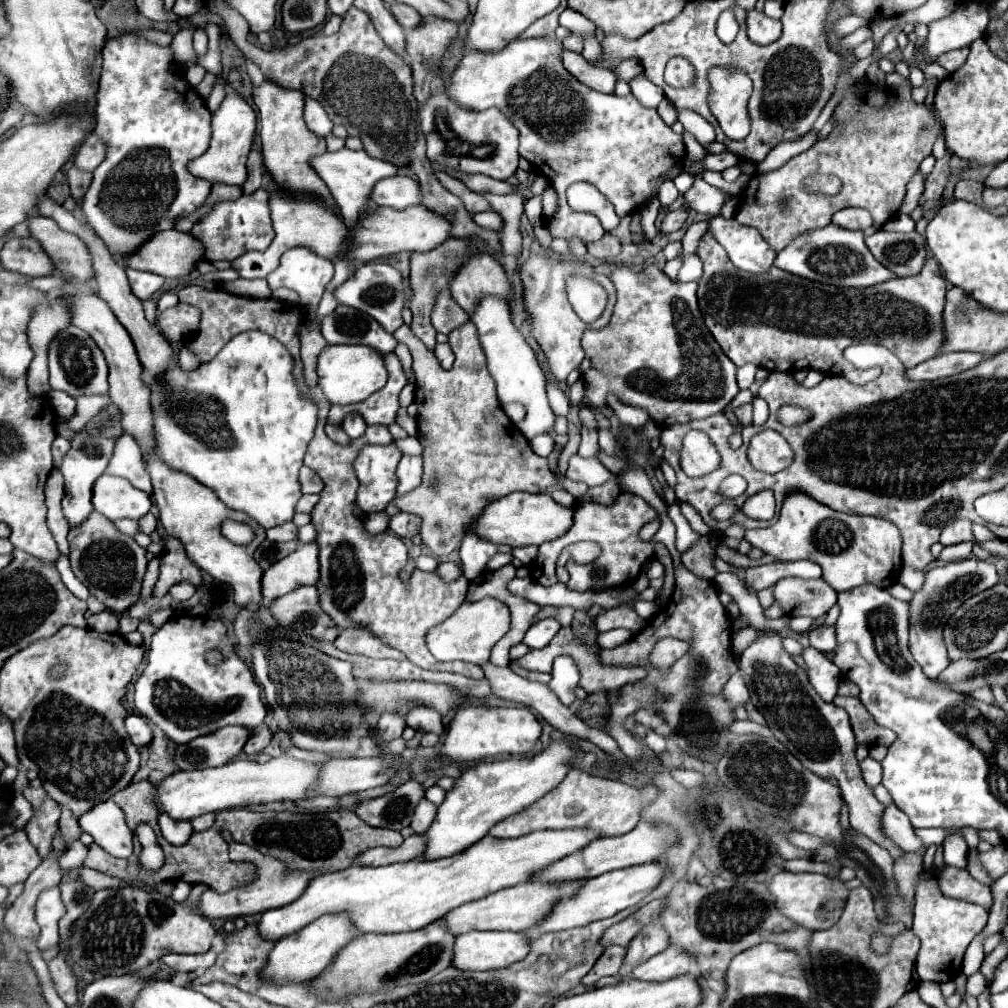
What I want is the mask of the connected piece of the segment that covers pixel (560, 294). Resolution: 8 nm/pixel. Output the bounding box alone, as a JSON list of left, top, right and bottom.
[521,254,615,382]

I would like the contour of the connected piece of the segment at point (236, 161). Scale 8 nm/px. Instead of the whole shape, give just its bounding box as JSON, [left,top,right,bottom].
[187,92,255,186]

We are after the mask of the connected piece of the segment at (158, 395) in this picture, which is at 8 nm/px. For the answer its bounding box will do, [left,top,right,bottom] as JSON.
[147,330,317,528]

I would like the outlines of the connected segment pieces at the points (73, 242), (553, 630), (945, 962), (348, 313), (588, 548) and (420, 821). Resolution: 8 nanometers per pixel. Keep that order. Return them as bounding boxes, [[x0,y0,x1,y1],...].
[[29,214,95,280],[523,618,561,648],[913,880,987,982],[321,306,397,354],[557,542,601,582],[411,800,433,834]]

